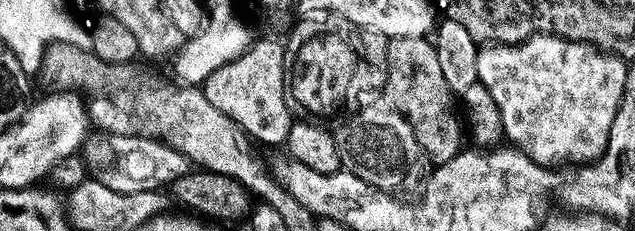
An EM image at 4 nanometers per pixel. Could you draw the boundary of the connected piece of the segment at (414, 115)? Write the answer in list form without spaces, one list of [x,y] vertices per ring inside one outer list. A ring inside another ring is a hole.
[[[423,36],[390,37],[387,38],[386,45],[388,48],[383,50],[383,54],[388,60],[388,81],[385,83],[382,93],[383,96],[388,96],[385,97],[387,104],[398,110],[406,119],[406,123],[410,123],[410,127],[414,131],[414,139],[418,139],[424,156],[429,162],[439,163],[454,159],[462,149],[462,145],[460,145],[462,121],[461,118],[460,121],[456,118],[456,113],[452,110],[454,94],[442,75],[442,67],[438,64],[438,51],[435,44],[427,36]]]

